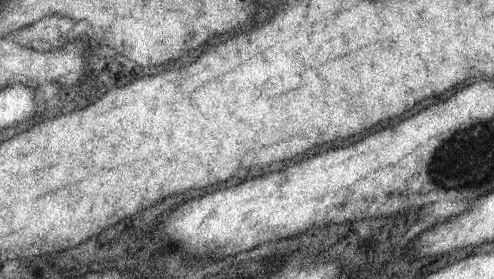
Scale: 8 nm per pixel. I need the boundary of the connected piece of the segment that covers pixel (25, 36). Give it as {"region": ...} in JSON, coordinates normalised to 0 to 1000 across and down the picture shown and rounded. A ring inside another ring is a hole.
{"region":[[[95,57],[83,72],[75,72],[67,86],[49,93],[34,122],[34,154],[61,165],[63,151],[85,143],[107,158],[109,143],[136,143],[140,108],[152,93],[156,79],[140,57]]]}

